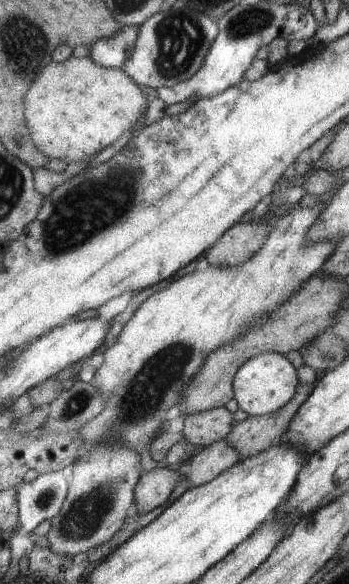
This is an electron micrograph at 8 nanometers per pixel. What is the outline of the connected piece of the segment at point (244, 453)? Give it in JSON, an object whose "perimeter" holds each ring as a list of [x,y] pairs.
{"perimeter":[[[316,382],[300,384],[300,389],[297,390],[293,400],[276,413],[263,416],[249,415],[240,423],[236,423],[226,438],[227,442],[239,452],[242,460],[251,458],[267,450],[271,445],[277,444],[281,441],[283,434],[289,430],[301,406],[313,394],[315,386]]]}

